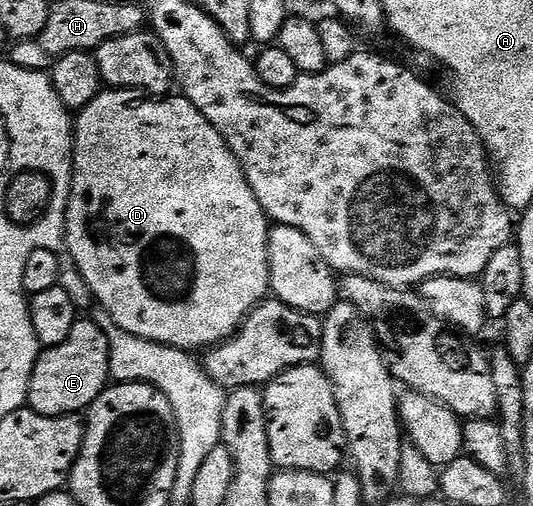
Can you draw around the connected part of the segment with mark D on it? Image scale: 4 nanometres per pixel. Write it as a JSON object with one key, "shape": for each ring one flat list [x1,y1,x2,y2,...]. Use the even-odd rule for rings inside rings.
{"shape":[[113,88,100,91,89,106,78,109,73,120,75,138,75,166,71,170,71,197,67,203,67,250,71,255,81,278,89,286,92,297,98,307,112,315,117,326,129,334,149,339,167,347,180,348,187,353,194,353,194,348,206,350,235,335,247,319,249,313,258,304,268,299,271,287,269,274,269,234,271,228,253,186,245,178,241,162,229,150,229,146,217,134,217,130,182,94,171,94,166,98,146,98,140,104,127,104,128,89]]}

